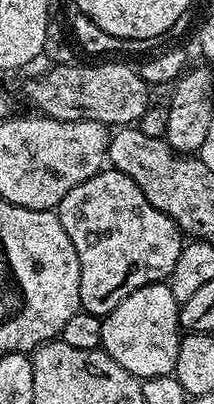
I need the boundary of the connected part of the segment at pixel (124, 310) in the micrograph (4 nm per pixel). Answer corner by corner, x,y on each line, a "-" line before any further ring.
167,282
147,283
134,289
114,310
103,316
100,347
122,369
143,381
159,375
171,375
176,369
176,354
180,348
180,304

